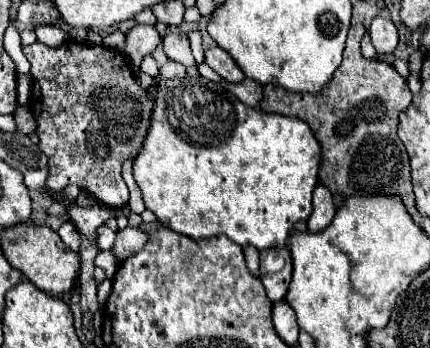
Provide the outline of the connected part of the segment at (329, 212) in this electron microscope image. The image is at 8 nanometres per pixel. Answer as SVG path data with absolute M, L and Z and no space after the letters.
M317 183L313 191L313 213L309 217L309 231L323 231L335 215L335 203L331 191L323 185Z

